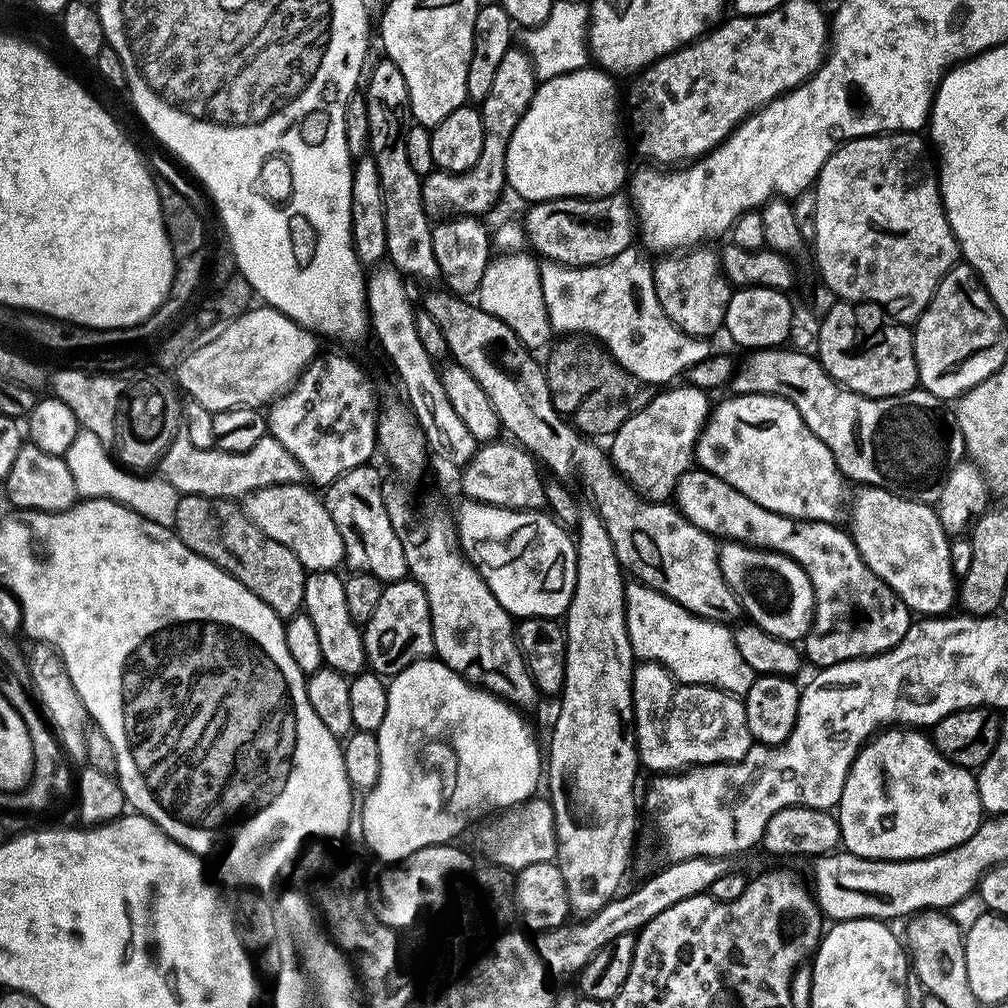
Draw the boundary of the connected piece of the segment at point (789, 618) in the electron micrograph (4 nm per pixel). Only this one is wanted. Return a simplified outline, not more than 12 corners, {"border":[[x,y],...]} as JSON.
{"border":[[721,543],[718,555],[747,619],[803,641],[815,594],[781,552]]}

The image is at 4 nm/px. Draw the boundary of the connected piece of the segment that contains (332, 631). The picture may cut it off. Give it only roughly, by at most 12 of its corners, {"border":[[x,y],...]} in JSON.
{"border":[[332,570],[304,578],[303,615],[324,664],[355,674],[364,637],[346,610],[343,579]]}

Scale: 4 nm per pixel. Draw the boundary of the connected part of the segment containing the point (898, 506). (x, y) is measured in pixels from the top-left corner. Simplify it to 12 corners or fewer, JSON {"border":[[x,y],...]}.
{"border":[[860,486],[850,535],[916,614],[958,596],[935,507]]}

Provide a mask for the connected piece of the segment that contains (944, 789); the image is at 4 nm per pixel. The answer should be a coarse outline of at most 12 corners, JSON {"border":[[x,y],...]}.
{"border":[[889,727],[842,786],[843,847],[871,860],[957,848],[975,775]]}

